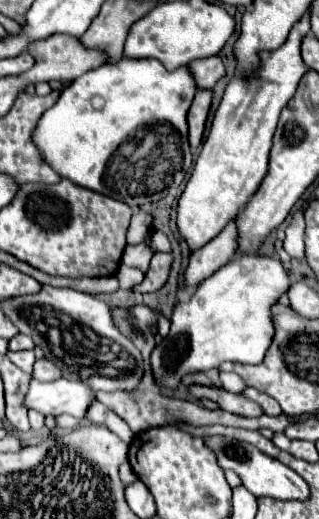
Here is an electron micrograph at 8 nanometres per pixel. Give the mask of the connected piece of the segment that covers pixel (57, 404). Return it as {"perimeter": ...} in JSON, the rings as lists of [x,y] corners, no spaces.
{"perimeter":[[[32,379],[30,381],[30,391],[26,395],[26,407],[28,409],[36,409],[40,411],[42,415],[62,415],[62,413],[70,413],[74,415],[76,419],[84,419],[86,417],[86,411],[88,407],[92,405],[92,401],[96,399],[92,387],[80,383],[80,381],[72,381],[68,383],[68,379],[56,379],[56,381],[50,381],[50,383],[42,383],[42,381],[36,381]]]}

